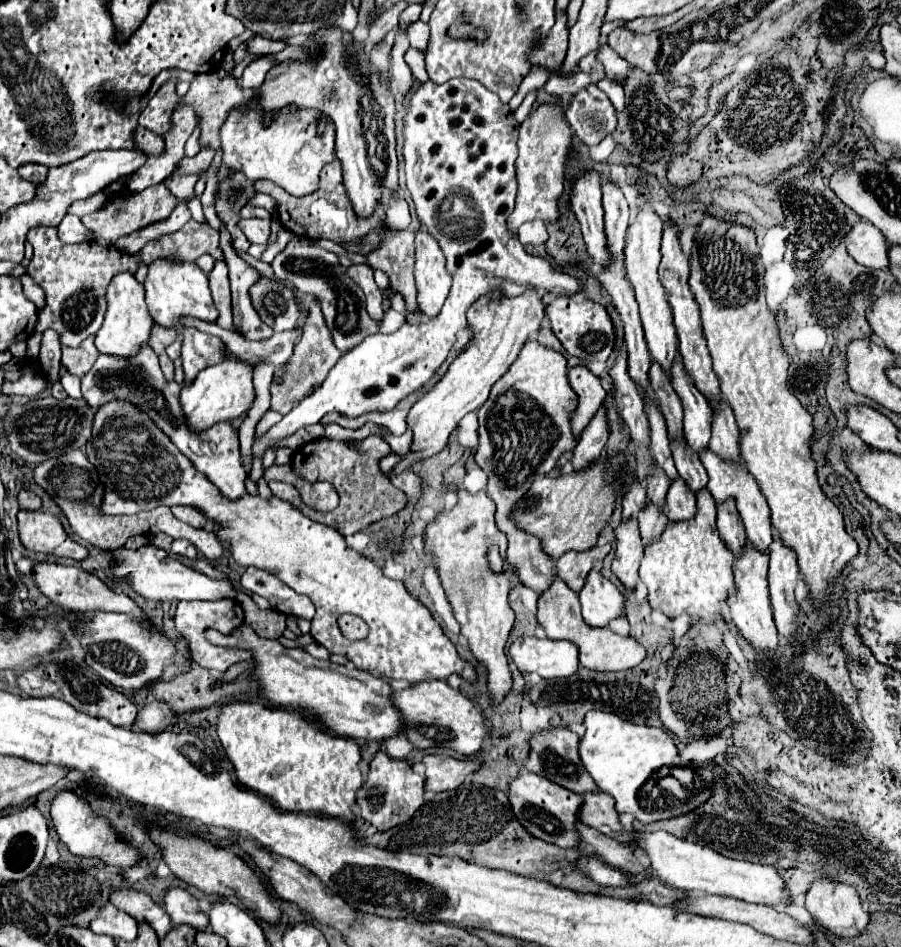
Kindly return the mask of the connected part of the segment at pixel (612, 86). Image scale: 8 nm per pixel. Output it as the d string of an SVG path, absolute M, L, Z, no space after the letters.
M604 78L604 80L600 80L596 86L610 98L612 106L614 106L618 112L624 110L624 106L626 106L626 104L624 104L624 88L622 88L620 84L612 82L610 78Z

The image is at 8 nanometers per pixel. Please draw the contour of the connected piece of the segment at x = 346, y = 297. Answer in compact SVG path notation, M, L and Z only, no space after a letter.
M294 236L286 244L286 248L274 258L272 268L274 268L276 278L290 282L292 286L298 288L298 292L314 296L320 300L322 314L324 314L324 320L326 320L328 330L332 334L332 340L342 352L354 348L366 336L372 336L378 332L386 332L386 334L396 332L406 322L404 314L398 314L394 310L384 314L384 318L380 322L374 322L364 310L364 298L362 298L360 290L358 290L358 294L354 294L356 284L346 276L346 268L342 268L338 264L336 254L322 250L322 248L316 248L316 246L310 246L306 238Z

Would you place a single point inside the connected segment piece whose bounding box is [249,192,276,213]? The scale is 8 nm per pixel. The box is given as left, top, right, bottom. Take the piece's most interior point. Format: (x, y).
(263, 200)

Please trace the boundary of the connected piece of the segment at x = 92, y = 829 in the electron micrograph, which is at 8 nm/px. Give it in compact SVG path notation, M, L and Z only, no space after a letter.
M64 790L54 798L52 808L50 808L50 816L52 816L52 822L56 826L60 840L76 856L100 858L102 862L106 862L110 866L120 866L120 868L130 868L140 860L138 852L130 844L118 840L118 834L112 830L110 822L102 816L96 816L90 810L90 806L78 794L74 794L72 790Z

